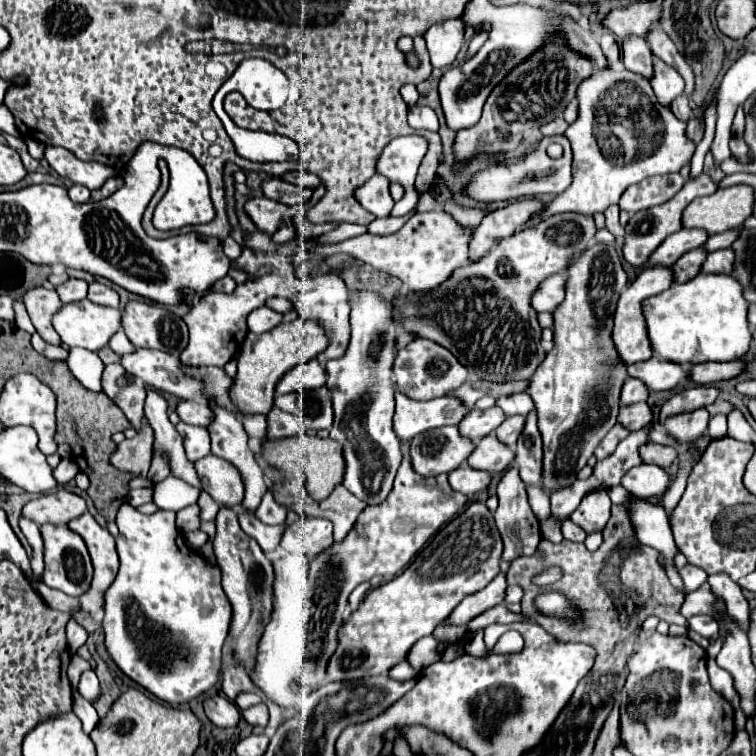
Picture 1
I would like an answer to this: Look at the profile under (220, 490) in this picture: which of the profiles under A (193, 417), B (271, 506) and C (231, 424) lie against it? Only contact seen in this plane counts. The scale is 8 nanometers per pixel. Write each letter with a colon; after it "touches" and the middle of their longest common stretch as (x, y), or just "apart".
A: apart
B: apart
C: touches (239, 473)

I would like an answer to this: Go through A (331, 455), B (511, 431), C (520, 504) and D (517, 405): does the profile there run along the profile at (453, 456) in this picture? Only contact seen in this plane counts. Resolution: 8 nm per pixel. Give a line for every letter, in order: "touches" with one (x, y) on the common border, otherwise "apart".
A: apart
B: apart
C: apart
D: apart

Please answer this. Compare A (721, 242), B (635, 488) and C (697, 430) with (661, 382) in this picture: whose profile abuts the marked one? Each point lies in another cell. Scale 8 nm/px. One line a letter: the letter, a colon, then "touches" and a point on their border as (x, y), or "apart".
A: apart
B: apart
C: apart

